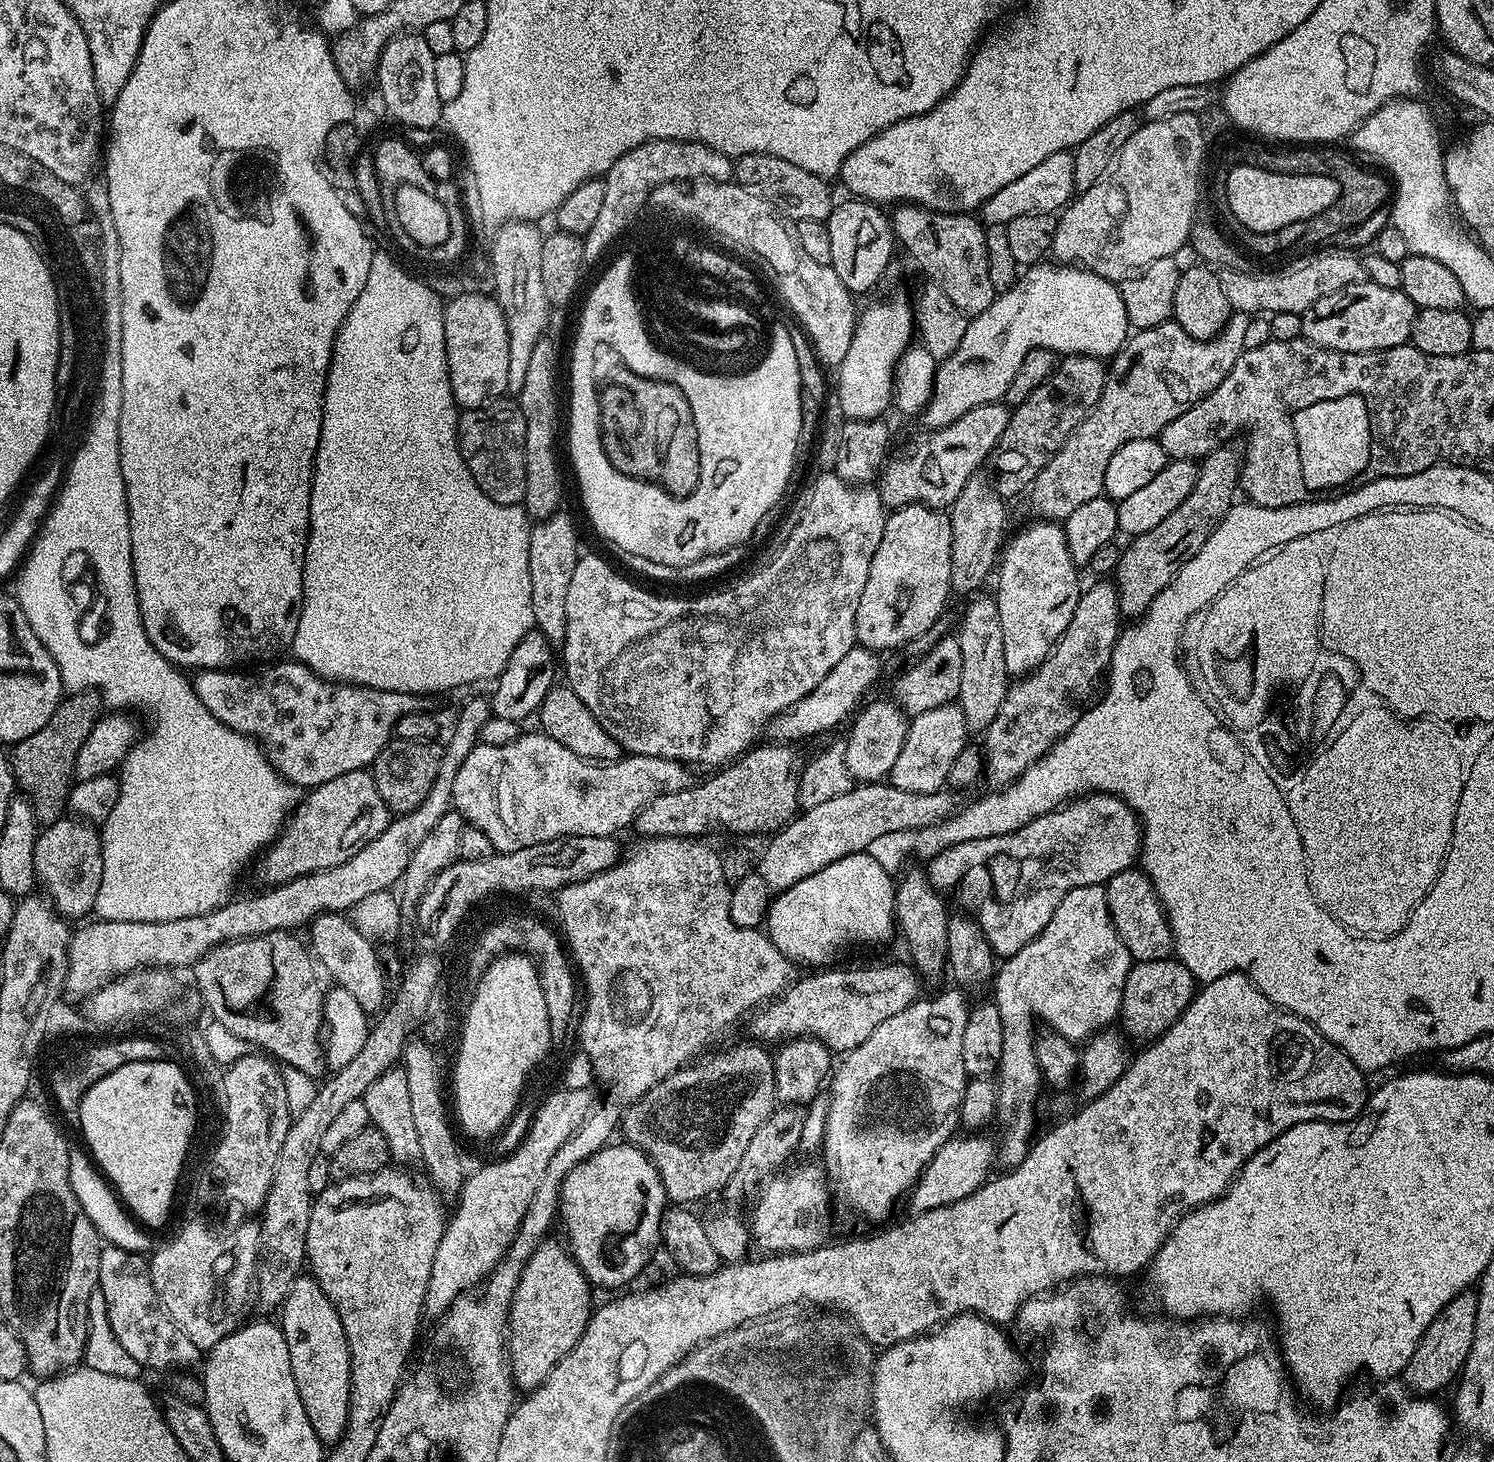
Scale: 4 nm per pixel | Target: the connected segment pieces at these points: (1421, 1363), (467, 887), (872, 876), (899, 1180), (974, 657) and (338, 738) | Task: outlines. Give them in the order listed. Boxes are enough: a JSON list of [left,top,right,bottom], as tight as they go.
[[1402,1290,1478,1398],[418,836,621,944],[766,852,898,966],[822,986,970,1220],[958,595,1010,734],[191,659,422,790]]

